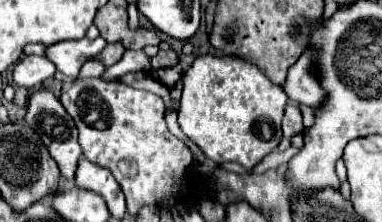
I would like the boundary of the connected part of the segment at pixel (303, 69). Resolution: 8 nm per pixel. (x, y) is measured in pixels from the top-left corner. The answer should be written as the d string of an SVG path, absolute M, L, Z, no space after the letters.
M304 54L290 70L284 84L284 92L296 104L310 106L318 110L324 104L324 88L316 82L316 62L312 62L316 54Z

